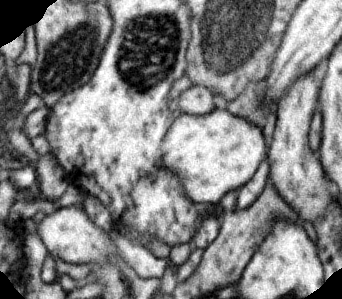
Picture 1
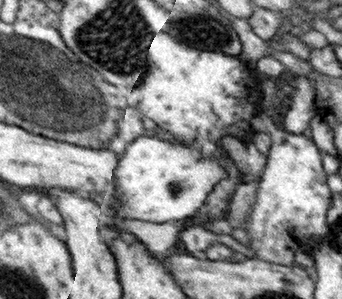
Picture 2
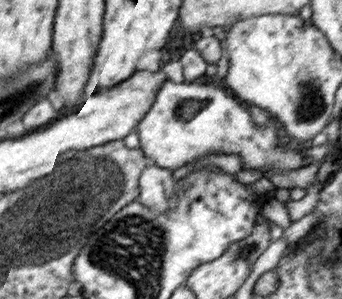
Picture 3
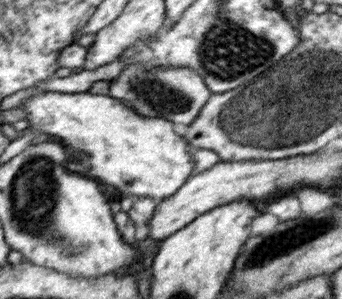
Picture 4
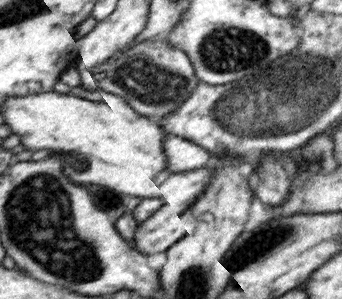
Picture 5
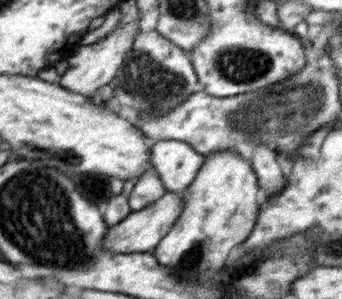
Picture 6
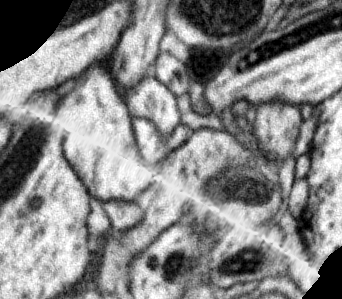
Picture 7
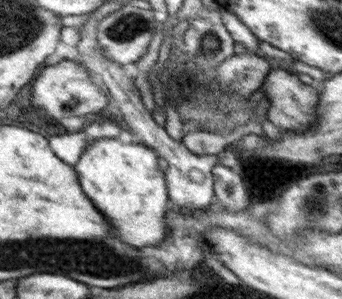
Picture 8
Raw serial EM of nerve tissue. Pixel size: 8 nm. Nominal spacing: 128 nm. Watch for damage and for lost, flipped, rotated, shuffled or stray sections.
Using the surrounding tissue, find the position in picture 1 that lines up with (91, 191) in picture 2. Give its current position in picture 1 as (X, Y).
(268, 135)

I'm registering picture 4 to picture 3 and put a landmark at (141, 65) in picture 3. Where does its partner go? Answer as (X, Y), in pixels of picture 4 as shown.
(194, 228)

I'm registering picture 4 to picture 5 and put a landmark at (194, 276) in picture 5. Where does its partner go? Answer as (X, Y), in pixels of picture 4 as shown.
(189, 268)

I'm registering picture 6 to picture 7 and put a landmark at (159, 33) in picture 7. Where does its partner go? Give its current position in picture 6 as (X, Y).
(96, 235)

